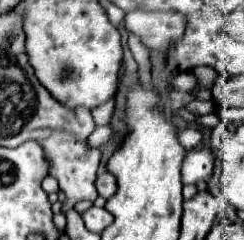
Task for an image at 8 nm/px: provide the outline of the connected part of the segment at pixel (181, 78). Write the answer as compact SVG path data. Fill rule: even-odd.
M181 73L181 75L173 77L173 81L171 81L171 89L175 89L175 91L191 91L195 85L197 85L197 81L191 73Z

